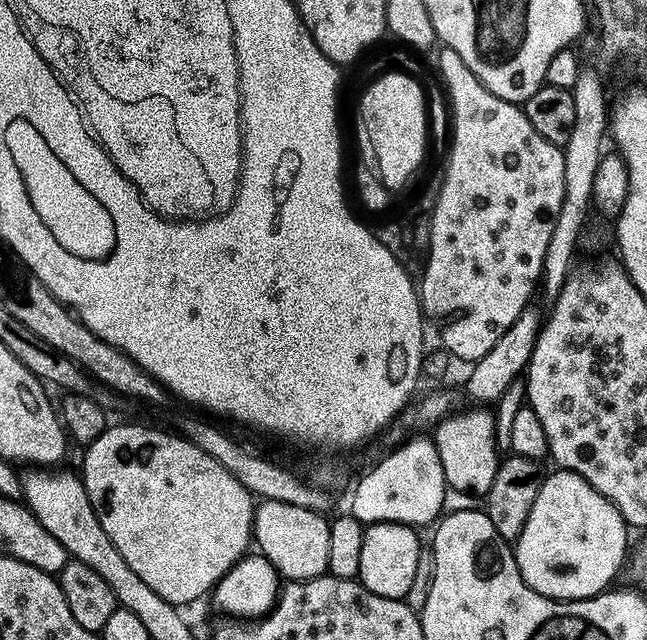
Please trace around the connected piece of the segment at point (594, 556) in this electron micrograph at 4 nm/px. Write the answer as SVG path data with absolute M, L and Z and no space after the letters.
M556 470L553 476L545 475L530 518L514 542L518 570L534 591L551 600L588 600L605 591L620 567L625 567L630 552L628 532L620 511L586 478Z

